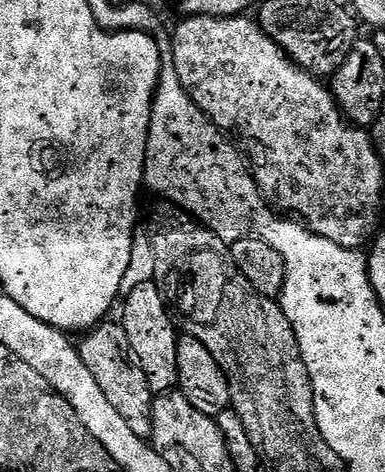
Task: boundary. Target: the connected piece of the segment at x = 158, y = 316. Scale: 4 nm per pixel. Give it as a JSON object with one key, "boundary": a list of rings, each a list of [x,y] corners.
{"boundary":[[[156,283],[137,284],[128,289],[124,297],[125,309],[119,316],[123,330],[127,330],[127,342],[131,342],[131,350],[135,350],[135,358],[139,358],[139,366],[143,366],[143,374],[147,374],[147,382],[155,394],[172,392],[177,388],[179,370],[177,369],[177,341],[179,332],[173,329],[174,317],[167,307],[167,301]]]}

